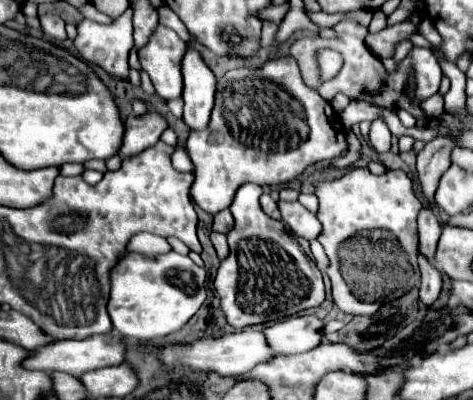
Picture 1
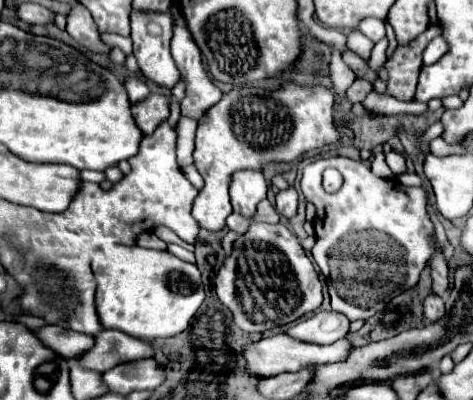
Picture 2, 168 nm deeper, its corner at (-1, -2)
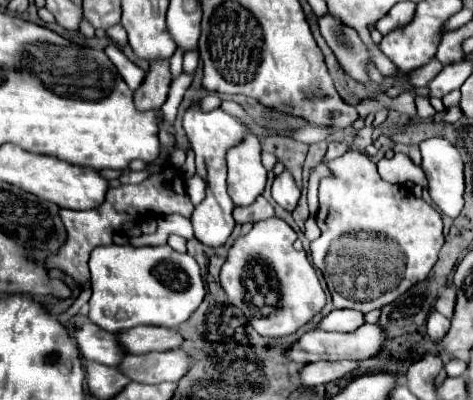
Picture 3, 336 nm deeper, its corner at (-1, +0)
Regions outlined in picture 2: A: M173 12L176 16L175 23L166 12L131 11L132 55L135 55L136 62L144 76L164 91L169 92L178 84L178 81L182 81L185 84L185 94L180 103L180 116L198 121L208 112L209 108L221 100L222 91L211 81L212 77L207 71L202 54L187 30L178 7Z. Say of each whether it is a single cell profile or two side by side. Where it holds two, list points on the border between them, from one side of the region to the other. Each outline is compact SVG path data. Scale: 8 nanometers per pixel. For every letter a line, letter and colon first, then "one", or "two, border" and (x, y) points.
A: two, border (174, 23), (169, 49), (180, 80)

